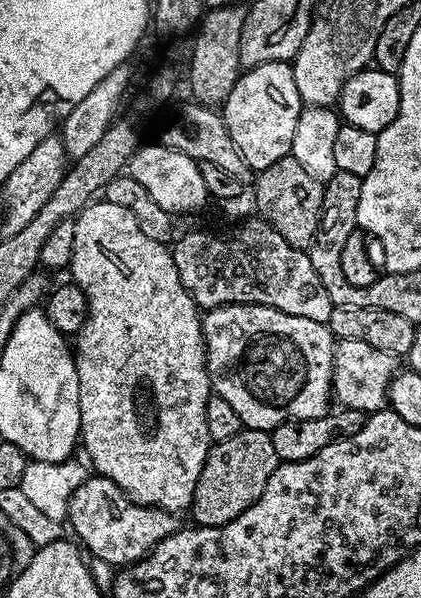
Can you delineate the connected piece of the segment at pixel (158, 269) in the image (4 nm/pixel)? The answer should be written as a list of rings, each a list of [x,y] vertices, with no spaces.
[[[91,201],[78,212],[74,219],[76,237],[72,241],[72,261],[68,268],[69,278],[84,293],[88,301],[88,317],[72,343],[76,373],[80,377],[80,443],[90,458],[90,467],[97,474],[112,480],[128,498],[145,507],[158,507],[161,511],[182,513],[189,508],[194,499],[196,481],[200,469],[210,452],[212,441],[208,437],[208,425],[204,421],[204,409],[212,394],[210,375],[206,371],[206,342],[202,336],[202,315],[194,298],[184,289],[180,273],[176,273],[171,248],[160,241],[152,241],[140,233],[136,217],[128,213],[121,205],[112,205],[105,201]]]

